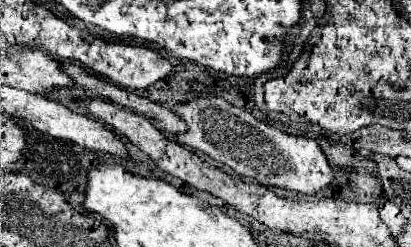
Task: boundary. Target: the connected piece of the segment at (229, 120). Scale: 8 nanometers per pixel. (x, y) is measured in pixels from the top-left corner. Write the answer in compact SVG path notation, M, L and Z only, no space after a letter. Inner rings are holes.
M196 98L196 102L174 106L174 114L190 126L186 134L178 136L180 144L202 150L212 160L230 166L242 178L256 180L266 188L280 188L306 196L314 196L334 182L334 170L316 140L288 136L274 126L258 122L252 114L232 106L224 98ZM196 108L202 112L196 114Z

